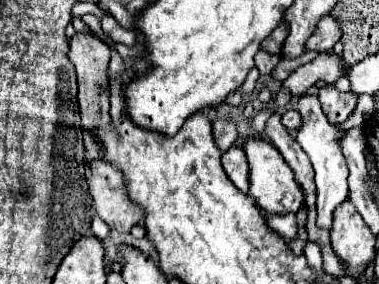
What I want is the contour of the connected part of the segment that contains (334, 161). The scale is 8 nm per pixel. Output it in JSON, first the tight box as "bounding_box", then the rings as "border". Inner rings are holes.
{"bounding_box":[296,95,348,229],"border":[[[302,95],[298,101],[298,111],[302,115],[302,125],[300,125],[296,141],[308,153],[312,167],[314,167],[314,173],[316,173],[316,177],[314,177],[316,179],[316,195],[318,195],[318,201],[316,201],[318,221],[316,221],[316,225],[320,229],[330,229],[336,207],[348,199],[348,165],[346,165],[346,159],[342,155],[342,147],[340,147],[342,145],[340,141],[346,135],[346,131],[337,129],[328,123],[316,95]]]}

